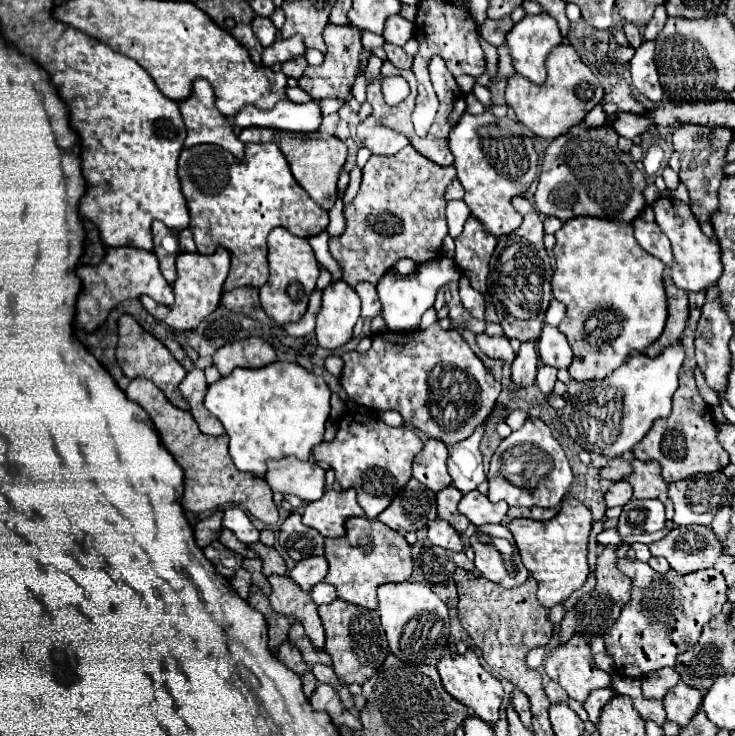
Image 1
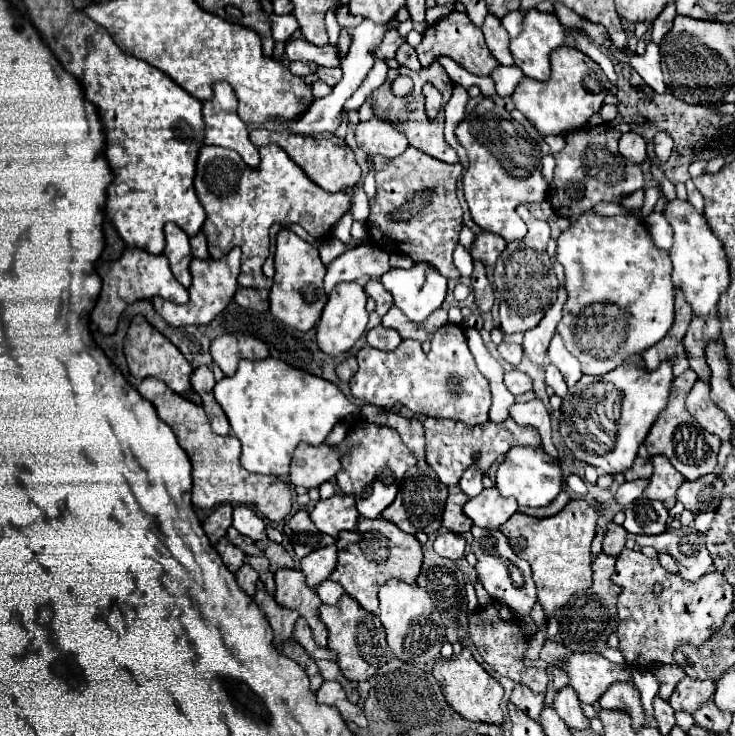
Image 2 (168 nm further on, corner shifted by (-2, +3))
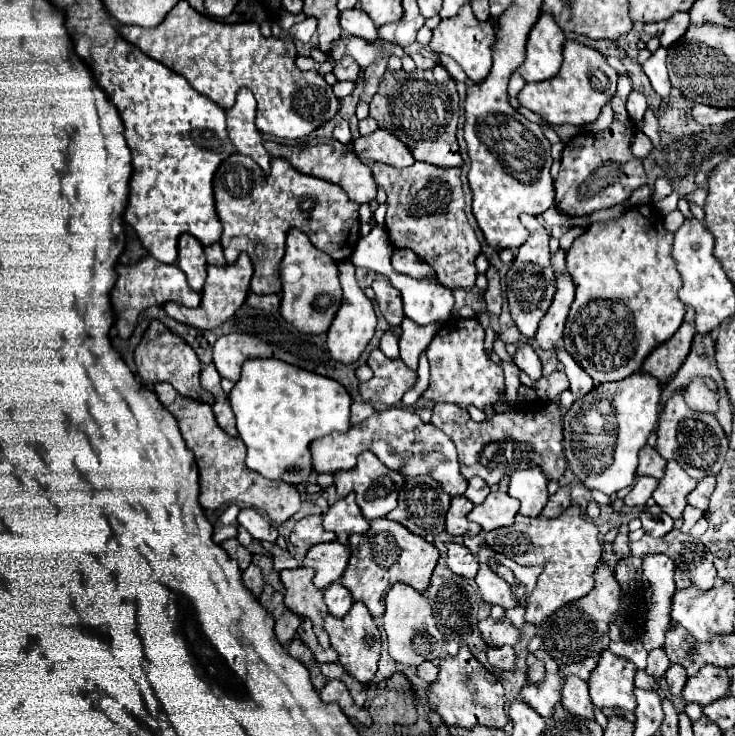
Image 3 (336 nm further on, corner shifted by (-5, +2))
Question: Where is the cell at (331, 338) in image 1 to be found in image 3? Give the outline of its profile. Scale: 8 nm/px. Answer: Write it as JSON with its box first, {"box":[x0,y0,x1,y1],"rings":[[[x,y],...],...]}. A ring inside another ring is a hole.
{"box":[327,262,377,364],"rings":[[[339,262],[339,280],[343,286],[343,304],[341,304],[331,328],[327,330],[327,348],[329,348],[329,354],[337,362],[353,364],[359,360],[359,356],[371,342],[371,338],[375,334],[375,326],[377,326],[377,316],[375,316],[371,300],[363,294],[363,290],[359,288],[359,284],[355,280],[355,266],[351,262]]]}

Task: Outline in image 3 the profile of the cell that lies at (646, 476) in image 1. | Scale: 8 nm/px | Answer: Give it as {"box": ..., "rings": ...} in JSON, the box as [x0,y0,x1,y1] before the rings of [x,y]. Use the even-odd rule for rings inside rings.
{"box":[653,462,697,520],"rings":[[[667,462],[665,476],[659,480],[657,490],[653,492],[653,500],[665,510],[673,520],[683,516],[683,510],[687,506],[687,494],[697,486],[697,482],[687,476],[687,472],[675,462]]]}

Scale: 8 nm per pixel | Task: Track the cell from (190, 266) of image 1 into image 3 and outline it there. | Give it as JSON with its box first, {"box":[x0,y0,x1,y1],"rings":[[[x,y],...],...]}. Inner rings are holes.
{"box":[163,254,253,330],"rings":[[[241,254],[239,260],[233,266],[209,266],[207,272],[209,272],[209,276],[207,276],[207,282],[205,282],[201,306],[191,310],[191,308],[179,306],[175,302],[169,302],[163,308],[171,318],[175,318],[181,324],[211,330],[211,328],[217,328],[219,324],[223,324],[225,320],[229,320],[241,308],[241,304],[245,302],[245,298],[249,294],[249,282],[251,282],[251,276],[253,276],[253,264],[251,264],[249,256]]]}

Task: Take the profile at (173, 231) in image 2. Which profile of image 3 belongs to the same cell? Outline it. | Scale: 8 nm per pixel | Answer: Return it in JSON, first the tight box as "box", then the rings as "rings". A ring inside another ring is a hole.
{"box":[177,234,207,292],"rings":[[[183,234],[179,238],[177,266],[185,272],[189,286],[195,292],[201,292],[203,284],[205,284],[205,278],[207,278],[207,262],[205,262],[201,242],[197,242],[197,238],[193,238],[191,234]]]}

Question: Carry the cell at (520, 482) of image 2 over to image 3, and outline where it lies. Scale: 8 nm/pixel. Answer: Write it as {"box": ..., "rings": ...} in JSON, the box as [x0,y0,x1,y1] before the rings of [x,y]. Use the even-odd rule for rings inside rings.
{"box":[509,468,547,518],"rings":[[[529,468],[529,470],[517,470],[511,474],[511,484],[509,484],[509,496],[517,498],[521,508],[519,512],[523,516],[535,518],[541,514],[543,506],[547,504],[547,480],[541,474],[539,468]]]}

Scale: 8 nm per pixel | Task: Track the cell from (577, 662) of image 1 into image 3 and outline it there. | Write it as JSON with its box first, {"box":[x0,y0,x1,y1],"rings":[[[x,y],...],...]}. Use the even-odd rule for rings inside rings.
{"box":[589,650,635,710],"rings":[[[605,650],[601,654],[601,660],[597,668],[591,672],[589,682],[589,694],[597,708],[623,708],[623,710],[635,710],[635,664],[613,654],[611,650]]]}

